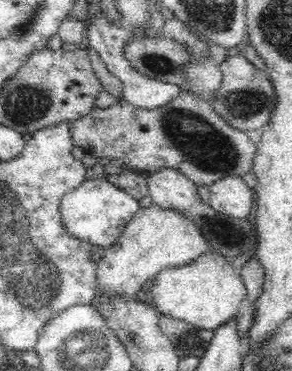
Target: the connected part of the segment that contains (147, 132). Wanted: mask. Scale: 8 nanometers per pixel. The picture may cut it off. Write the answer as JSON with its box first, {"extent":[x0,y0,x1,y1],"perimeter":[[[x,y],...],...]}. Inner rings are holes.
{"extent":[70,91,257,187],"perimeter":[[[179,91],[169,103],[158,108],[138,108],[122,99],[106,109],[94,107],[87,115],[76,119],[70,126],[74,147],[97,159],[114,158],[123,161],[124,169],[140,169],[155,173],[161,168],[180,171],[197,186],[209,187],[224,176],[246,176],[253,173],[253,159],[257,157],[256,142],[250,141],[245,132],[225,123],[209,101],[195,93]]]}

